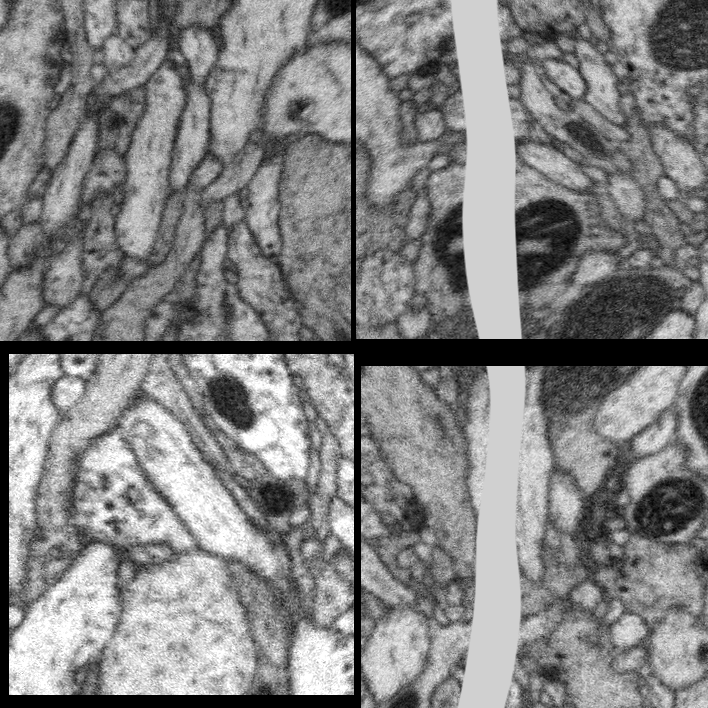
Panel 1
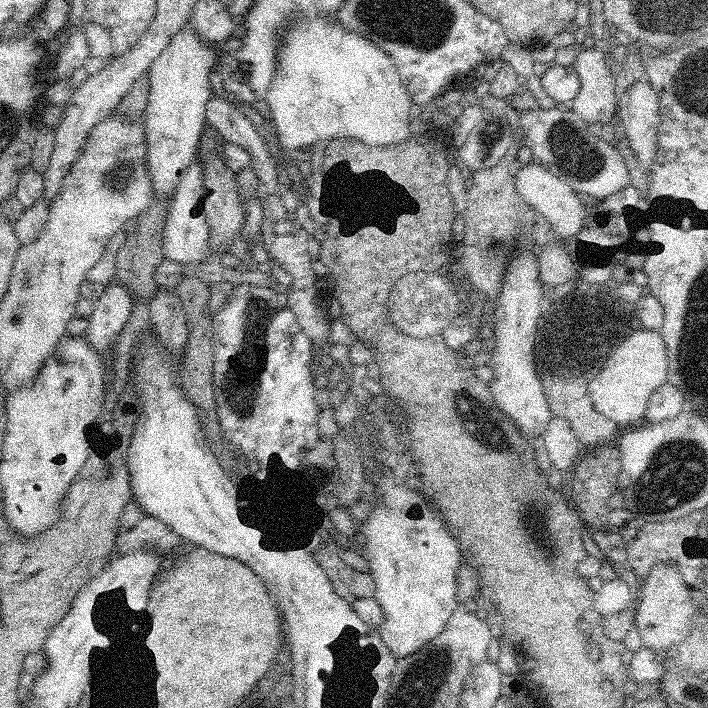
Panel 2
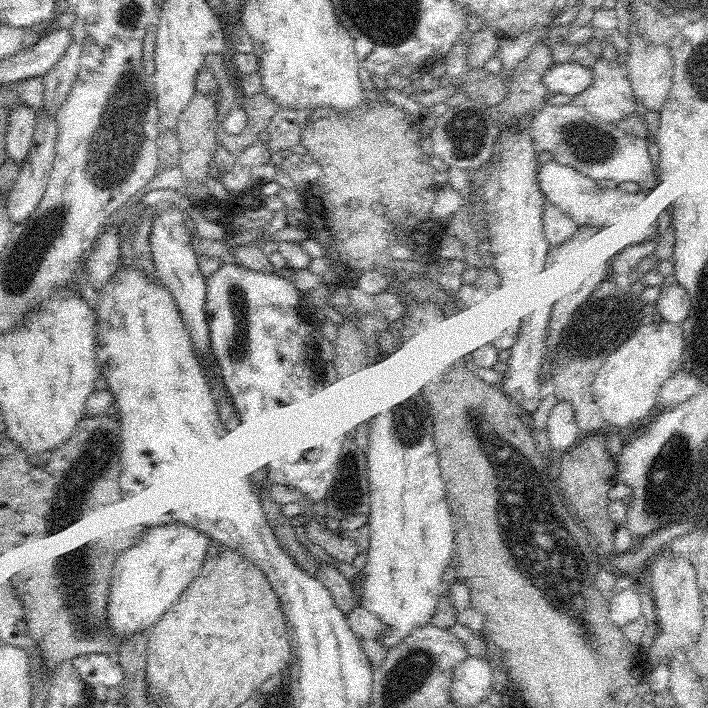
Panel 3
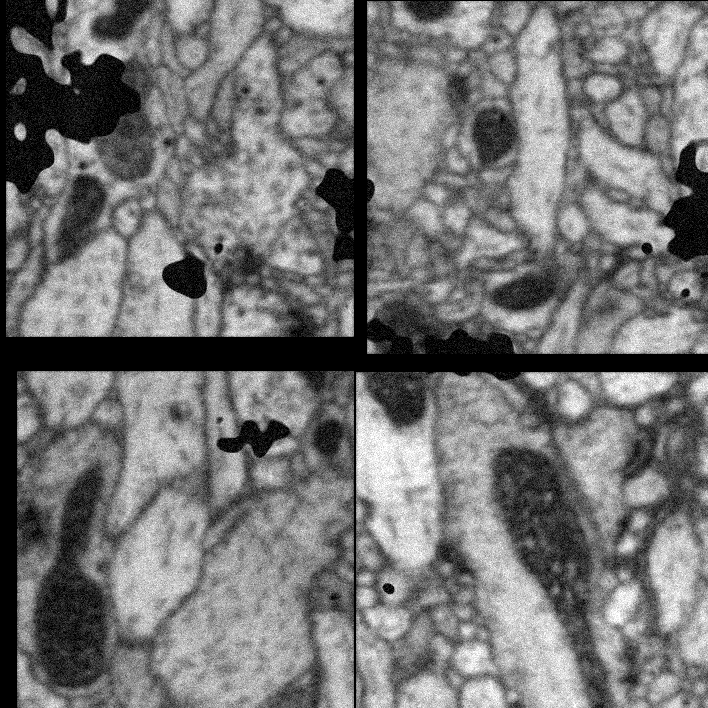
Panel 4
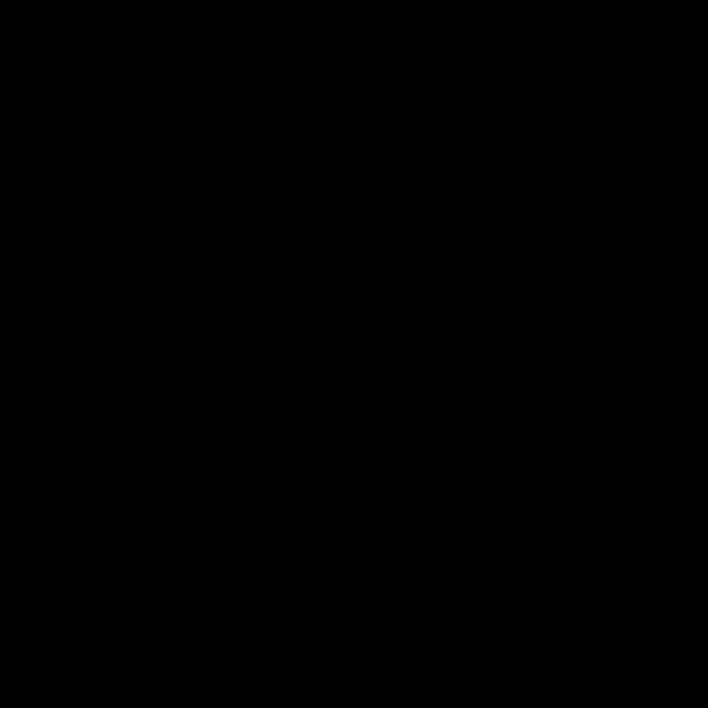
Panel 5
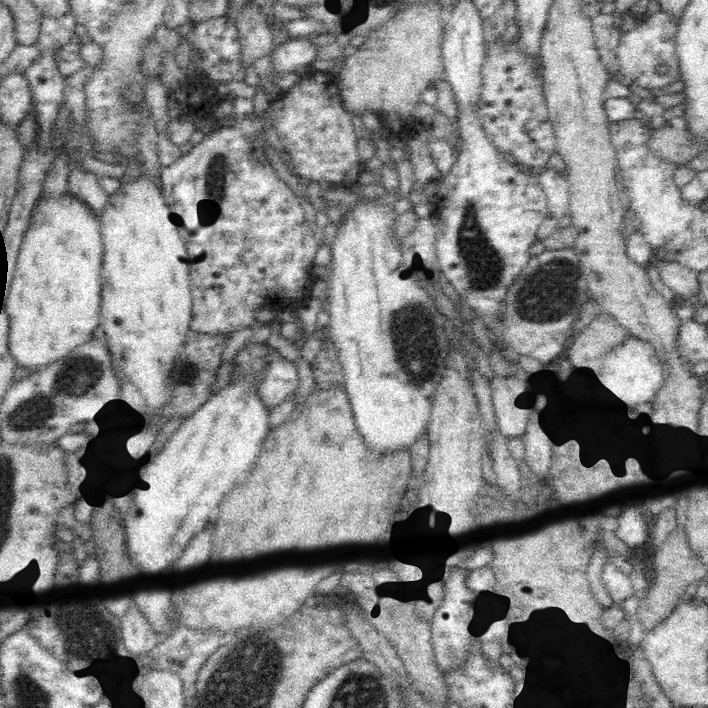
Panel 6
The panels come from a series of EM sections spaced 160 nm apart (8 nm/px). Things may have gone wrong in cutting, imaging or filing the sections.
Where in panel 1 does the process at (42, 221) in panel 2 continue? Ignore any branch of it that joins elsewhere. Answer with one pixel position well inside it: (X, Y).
(28, 237)

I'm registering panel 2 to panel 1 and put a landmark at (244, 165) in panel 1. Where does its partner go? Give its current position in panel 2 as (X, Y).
(273, 167)

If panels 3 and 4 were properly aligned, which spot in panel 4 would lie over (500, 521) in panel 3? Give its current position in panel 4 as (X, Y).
(505, 510)

